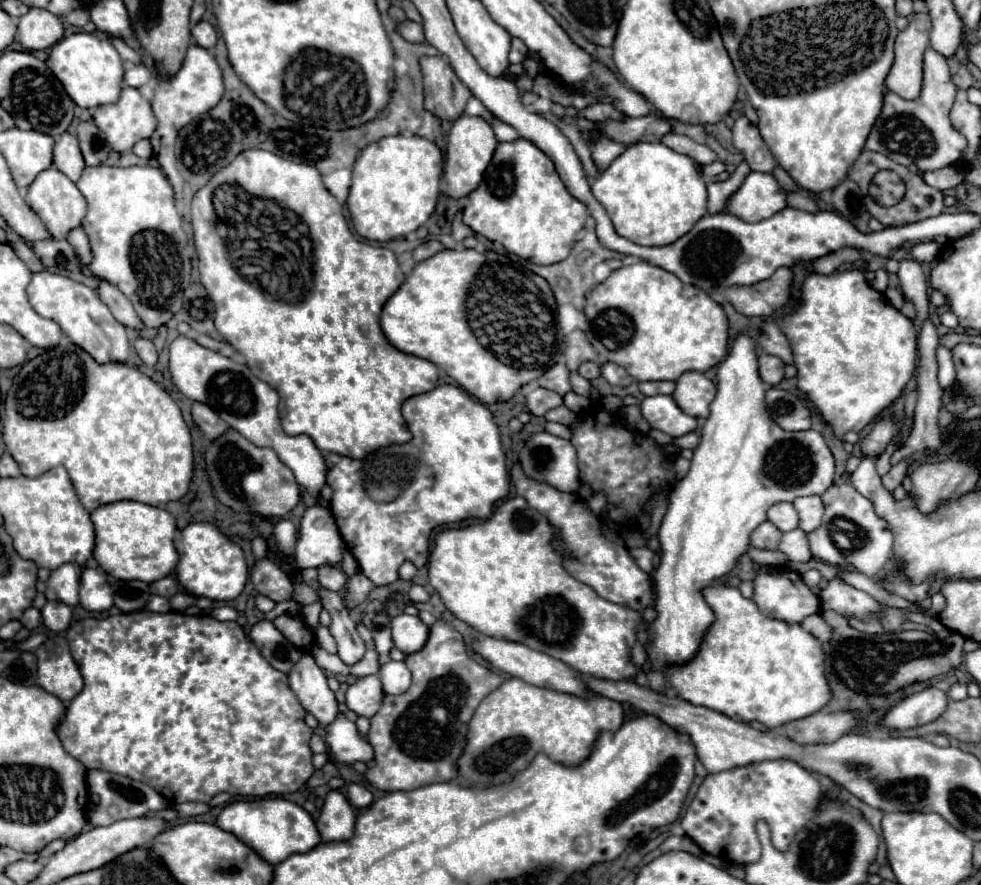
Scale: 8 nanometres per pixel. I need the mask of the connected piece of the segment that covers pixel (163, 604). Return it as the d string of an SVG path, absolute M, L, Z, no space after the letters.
M151 595L146 605L146 610L151 612L166 613L171 610L170 602L159 595Z

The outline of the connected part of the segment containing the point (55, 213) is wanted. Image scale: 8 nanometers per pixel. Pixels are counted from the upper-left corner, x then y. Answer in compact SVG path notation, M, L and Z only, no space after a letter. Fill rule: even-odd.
M54 167L42 171L34 179L34 183L28 187L26 203L44 221L48 233L54 239L64 239L72 229L80 227L80 223L82 223L82 219L86 215L86 199L84 199L84 195L78 191L78 187L64 173L60 173Z

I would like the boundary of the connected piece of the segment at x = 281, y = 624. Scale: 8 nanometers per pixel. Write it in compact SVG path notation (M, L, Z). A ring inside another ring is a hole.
M282 615L282 617L276 617L274 619L274 625L286 635L288 641L292 641L296 647L304 647L308 649L312 643L314 643L314 633L302 623L300 617L288 617L288 615Z

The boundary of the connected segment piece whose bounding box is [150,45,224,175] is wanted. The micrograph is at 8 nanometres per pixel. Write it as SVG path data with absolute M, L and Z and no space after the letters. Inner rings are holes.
M192 45L188 47L188 53L180 65L180 69L174 75L160 75L156 77L156 87L154 87L154 101L152 101L152 111L158 119L158 127L154 135L150 137L152 149L154 149L154 159L160 163L162 171L166 175L176 173L176 157L174 157L174 143L178 137L178 131L186 127L192 119L208 113L216 103L222 99L224 93L224 83L222 83L222 71L220 65L216 63L212 51Z

